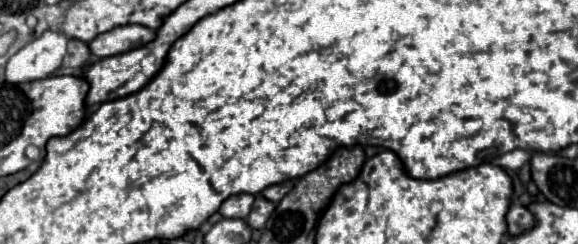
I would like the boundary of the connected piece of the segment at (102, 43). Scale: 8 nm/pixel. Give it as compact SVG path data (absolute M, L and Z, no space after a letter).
M128 24L128 26L118 26L112 28L104 34L98 34L90 44L90 52L98 58L108 58L114 54L128 52L132 48L138 48L154 38L154 30L146 30L144 26L138 24Z

